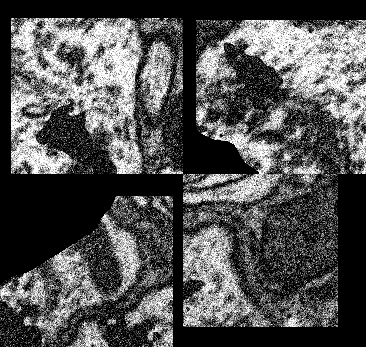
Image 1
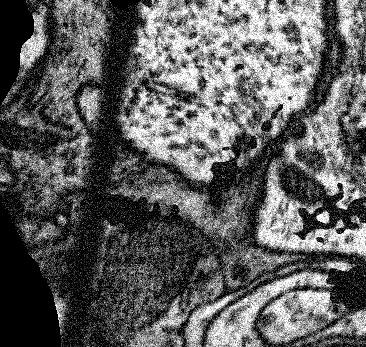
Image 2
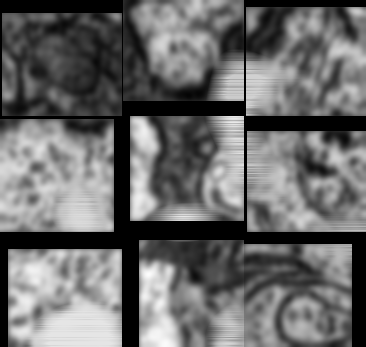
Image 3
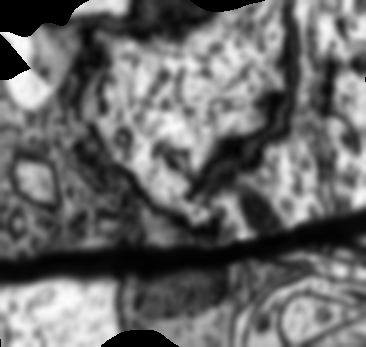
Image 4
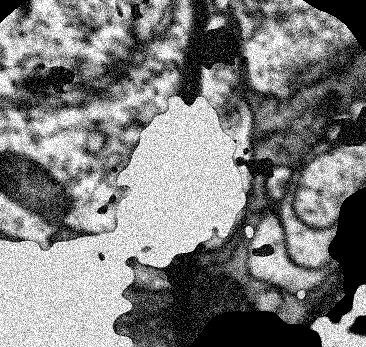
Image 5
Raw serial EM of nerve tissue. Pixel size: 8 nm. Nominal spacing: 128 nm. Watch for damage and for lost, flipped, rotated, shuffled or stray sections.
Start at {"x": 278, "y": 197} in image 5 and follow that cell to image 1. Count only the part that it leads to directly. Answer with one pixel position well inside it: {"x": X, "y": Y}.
{"x": 241, "y": 191}

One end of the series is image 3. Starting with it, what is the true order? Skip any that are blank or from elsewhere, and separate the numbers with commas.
3, 4, 2, 1, 5

